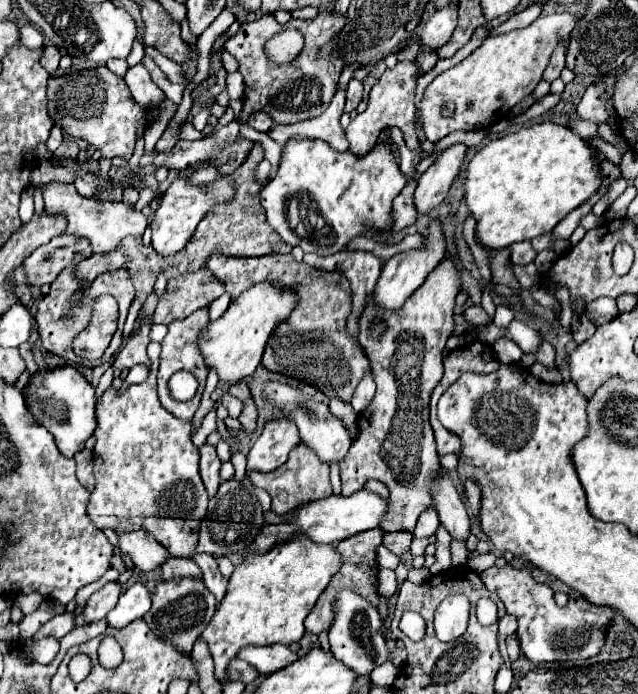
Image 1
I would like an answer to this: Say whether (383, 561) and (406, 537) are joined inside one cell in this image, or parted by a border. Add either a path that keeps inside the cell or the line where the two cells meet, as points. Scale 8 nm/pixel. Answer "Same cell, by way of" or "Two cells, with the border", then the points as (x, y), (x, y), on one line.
Two cells, with the border (382, 543), (389, 550), (391, 550), (391, 552), (394, 552), (395, 554), (397, 554), (397, 556), (400, 557)

